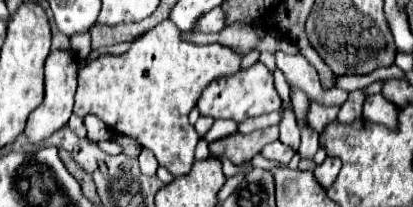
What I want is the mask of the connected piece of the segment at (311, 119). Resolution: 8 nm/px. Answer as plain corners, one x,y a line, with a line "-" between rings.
310,101
310,109
306,113
306,121
308,121
308,125
312,129
322,133
324,127
336,119
336,115
338,115
338,107
326,107
326,105
320,105
316,101

